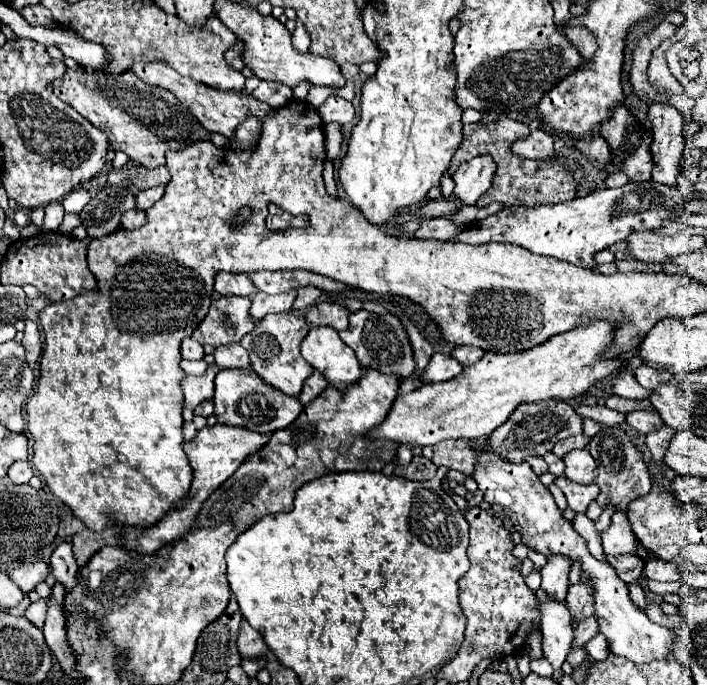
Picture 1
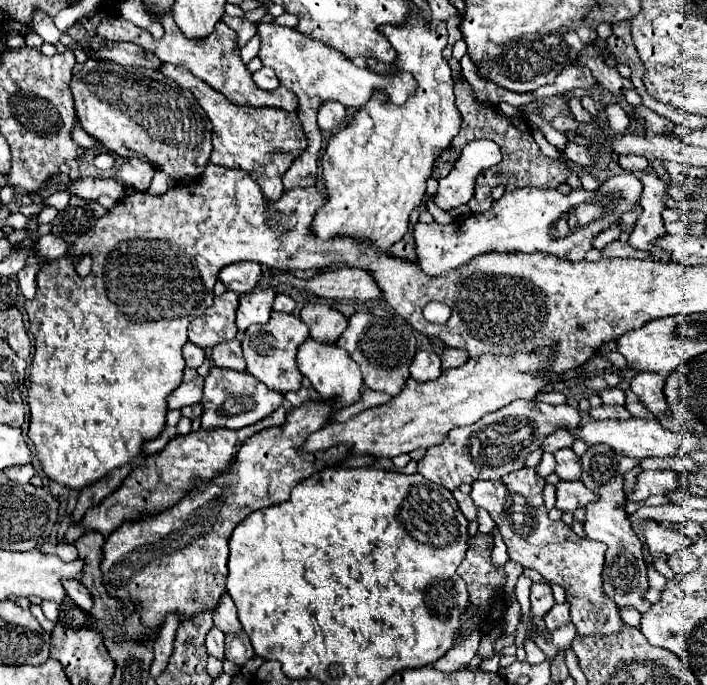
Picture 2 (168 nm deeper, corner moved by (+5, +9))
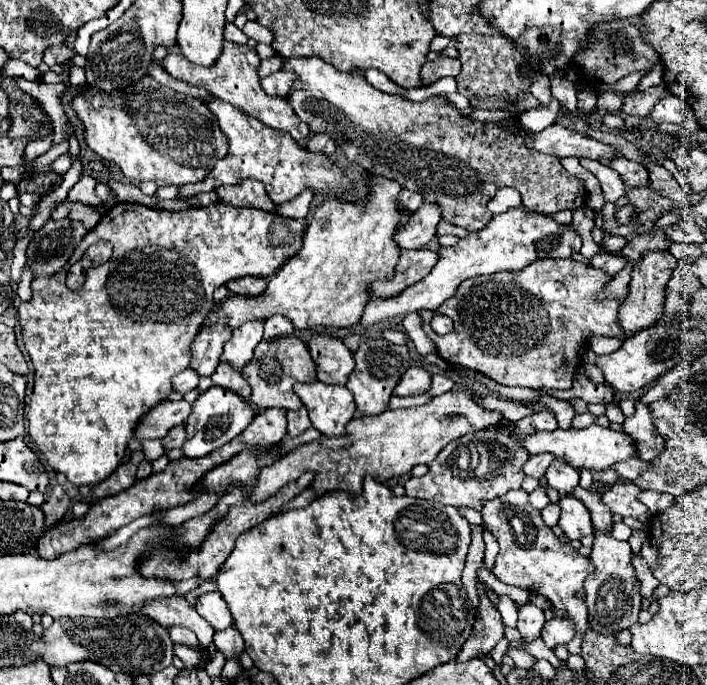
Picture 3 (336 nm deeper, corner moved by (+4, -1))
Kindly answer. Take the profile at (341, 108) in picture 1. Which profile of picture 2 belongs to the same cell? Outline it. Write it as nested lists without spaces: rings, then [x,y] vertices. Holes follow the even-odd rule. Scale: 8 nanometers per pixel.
[[[324,102],[318,110],[318,126],[320,130],[334,130],[346,118],[346,108],[340,102]]]

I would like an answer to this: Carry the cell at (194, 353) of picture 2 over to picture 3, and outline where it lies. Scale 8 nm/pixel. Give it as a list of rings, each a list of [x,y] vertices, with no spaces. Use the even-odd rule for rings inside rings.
[[[187,368],[181,374],[173,376],[173,390],[179,394],[187,394],[189,390],[193,390],[197,386],[197,382],[199,382],[199,378],[197,378],[197,374],[193,374],[193,368]]]

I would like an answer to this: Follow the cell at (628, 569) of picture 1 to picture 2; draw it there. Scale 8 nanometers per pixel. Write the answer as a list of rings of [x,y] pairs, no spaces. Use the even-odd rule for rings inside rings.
[[[600,444],[600,446],[590,446],[586,454],[582,456],[582,482],[598,494],[596,502],[590,502],[586,506],[586,522],[584,522],[584,532],[586,538],[604,542],[608,546],[606,550],[606,564],[604,564],[604,592],[616,600],[618,606],[634,606],[642,614],[648,612],[650,602],[644,598],[648,592],[648,576],[646,576],[646,562],[642,558],[642,544],[638,536],[634,534],[628,512],[626,512],[626,496],[624,496],[624,474],[638,466],[640,460],[632,460],[628,456],[618,456],[612,448]]]

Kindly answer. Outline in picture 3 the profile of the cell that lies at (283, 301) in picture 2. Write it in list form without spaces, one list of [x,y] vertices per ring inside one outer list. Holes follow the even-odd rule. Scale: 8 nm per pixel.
[[[269,318],[269,322],[265,322],[265,330],[263,330],[263,340],[265,342],[275,342],[279,338],[285,336],[293,336],[293,326],[289,326],[289,322],[285,322],[285,318]]]

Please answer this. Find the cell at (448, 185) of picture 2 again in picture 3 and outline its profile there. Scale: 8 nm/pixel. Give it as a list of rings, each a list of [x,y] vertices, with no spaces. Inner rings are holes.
[[[421,204],[417,214],[413,214],[409,222],[397,230],[393,240],[397,242],[401,250],[419,250],[435,236],[435,228],[439,220],[441,216],[439,216],[437,206]]]

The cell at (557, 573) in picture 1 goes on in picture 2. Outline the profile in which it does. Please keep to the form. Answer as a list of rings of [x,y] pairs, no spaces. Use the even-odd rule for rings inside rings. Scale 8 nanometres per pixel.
[[[548,580],[534,582],[530,588],[530,602],[532,602],[532,614],[536,618],[542,618],[556,604],[552,596],[552,584]]]

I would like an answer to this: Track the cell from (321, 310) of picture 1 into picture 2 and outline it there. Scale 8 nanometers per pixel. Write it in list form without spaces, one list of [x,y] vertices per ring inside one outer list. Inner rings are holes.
[[[306,304],[300,318],[310,328],[310,336],[320,342],[336,342],[348,326],[348,318],[328,304]]]

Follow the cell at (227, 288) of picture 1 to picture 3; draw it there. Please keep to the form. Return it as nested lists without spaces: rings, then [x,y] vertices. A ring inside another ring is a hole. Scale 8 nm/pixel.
[[[241,278],[237,282],[229,282],[227,288],[239,296],[259,296],[267,288],[267,278]]]

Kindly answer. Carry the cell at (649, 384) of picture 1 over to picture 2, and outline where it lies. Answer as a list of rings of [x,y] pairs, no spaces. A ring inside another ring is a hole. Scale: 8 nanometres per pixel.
[[[638,372],[632,378],[630,384],[632,392],[638,394],[638,398],[660,418],[662,414],[666,414],[668,404],[664,400],[664,376],[658,372]]]

